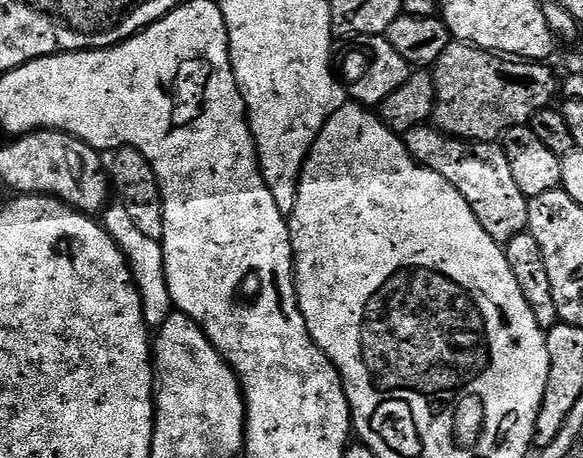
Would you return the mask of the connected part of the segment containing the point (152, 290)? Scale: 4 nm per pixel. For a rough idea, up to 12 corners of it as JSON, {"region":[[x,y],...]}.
{"region":[[118,201],[101,222],[121,249],[148,328],[175,311],[162,242]]}

